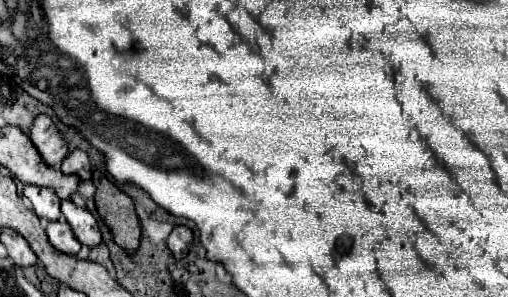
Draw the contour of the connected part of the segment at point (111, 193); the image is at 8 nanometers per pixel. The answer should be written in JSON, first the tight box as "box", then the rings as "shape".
{"box":[92,174,142,254],"shape":[[[94,174],[92,182],[96,186],[94,202],[98,216],[110,228],[114,242],[128,254],[134,254],[140,246],[142,228],[134,212],[134,202],[104,174]]]}

